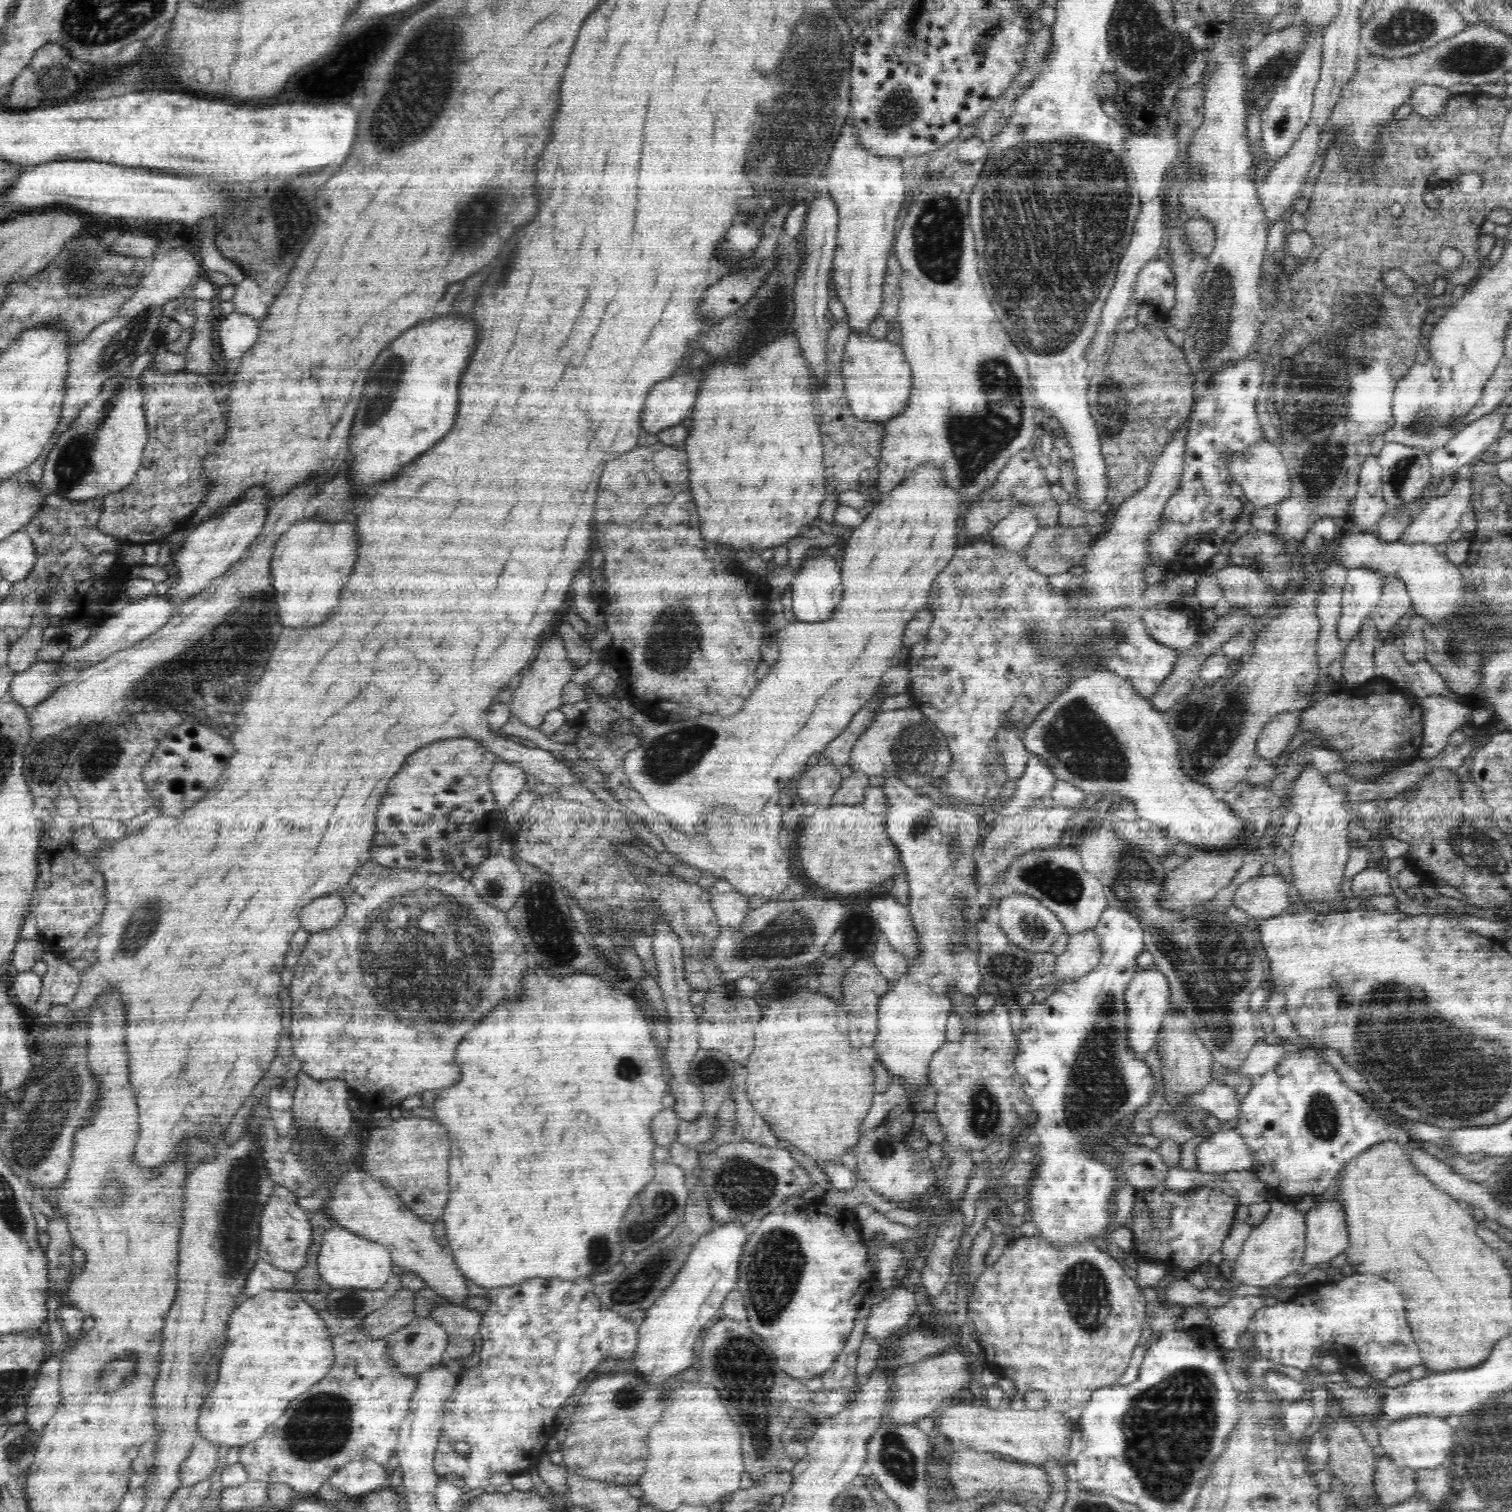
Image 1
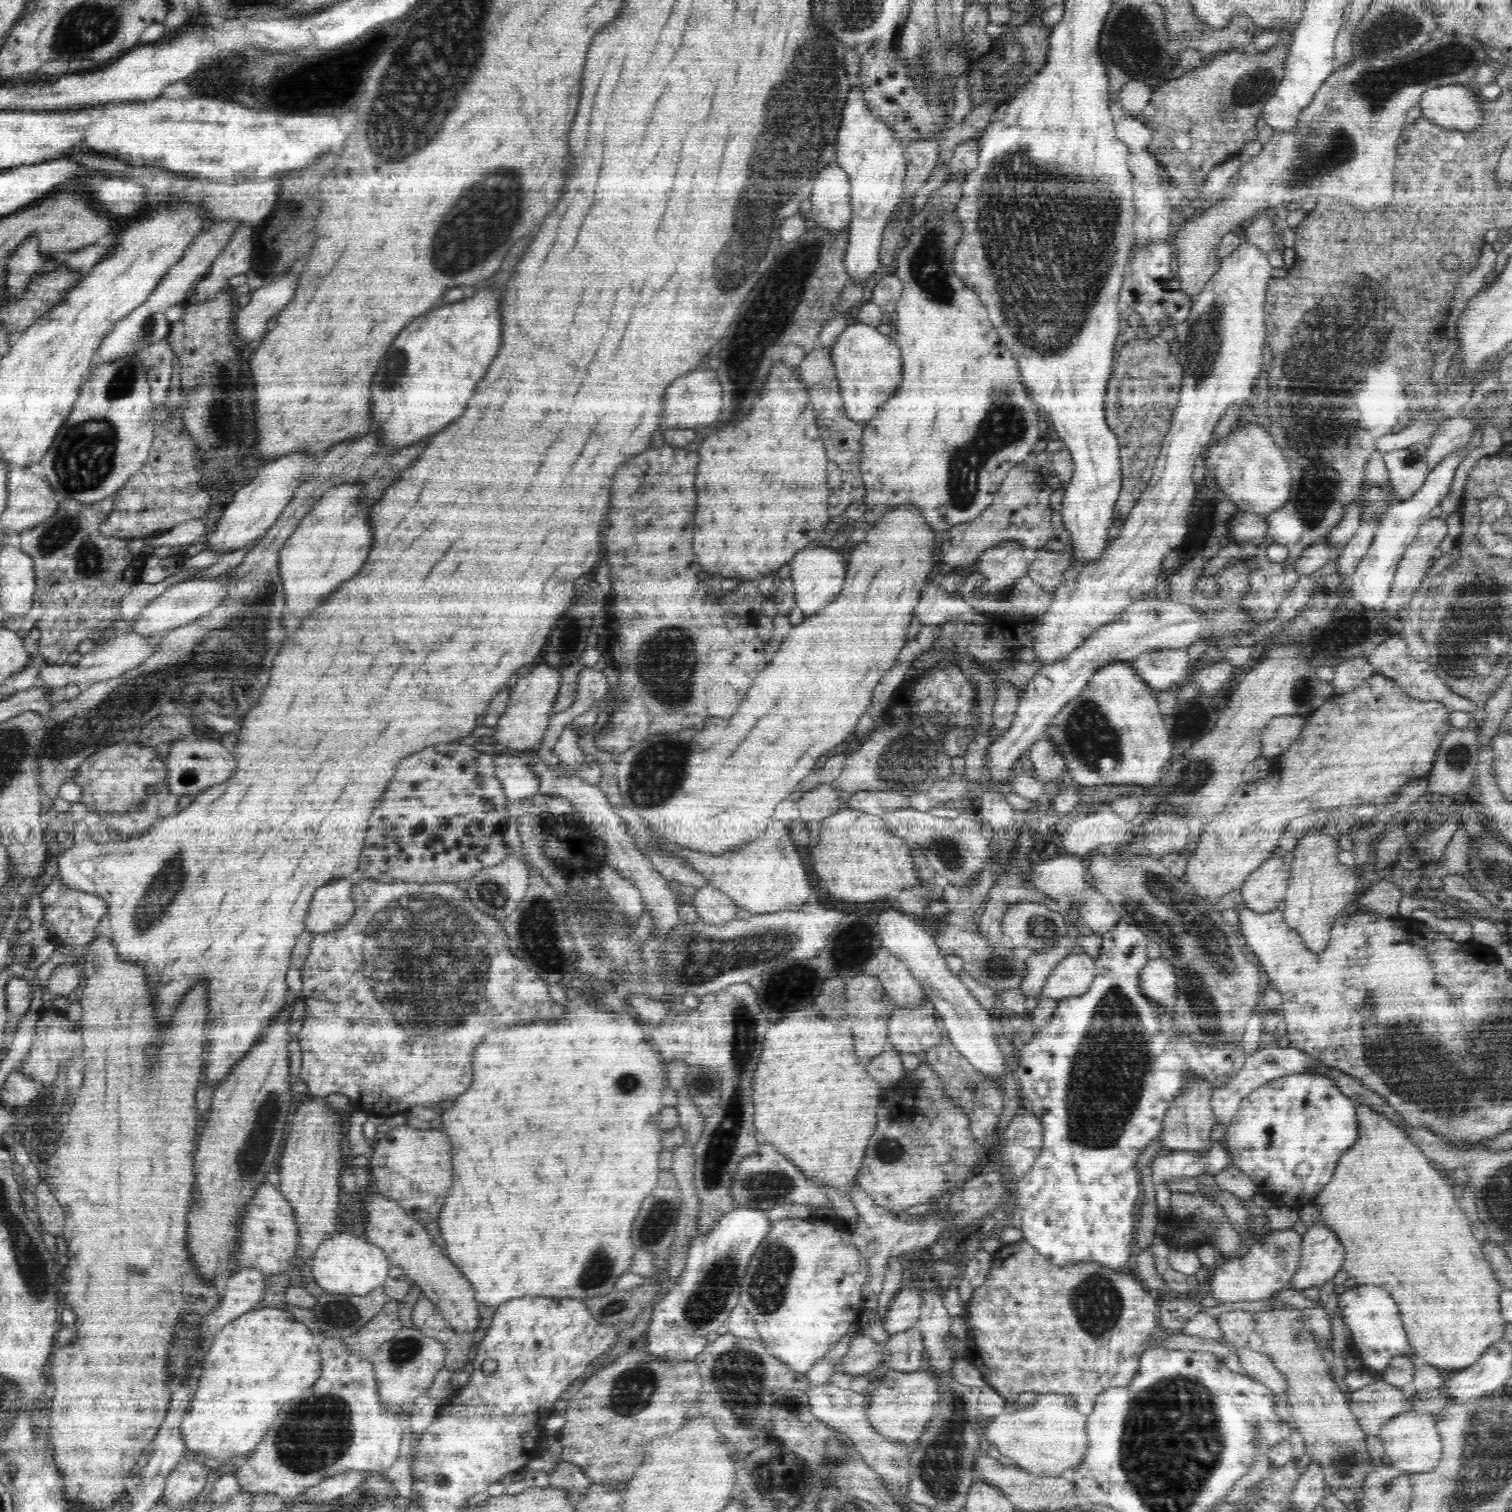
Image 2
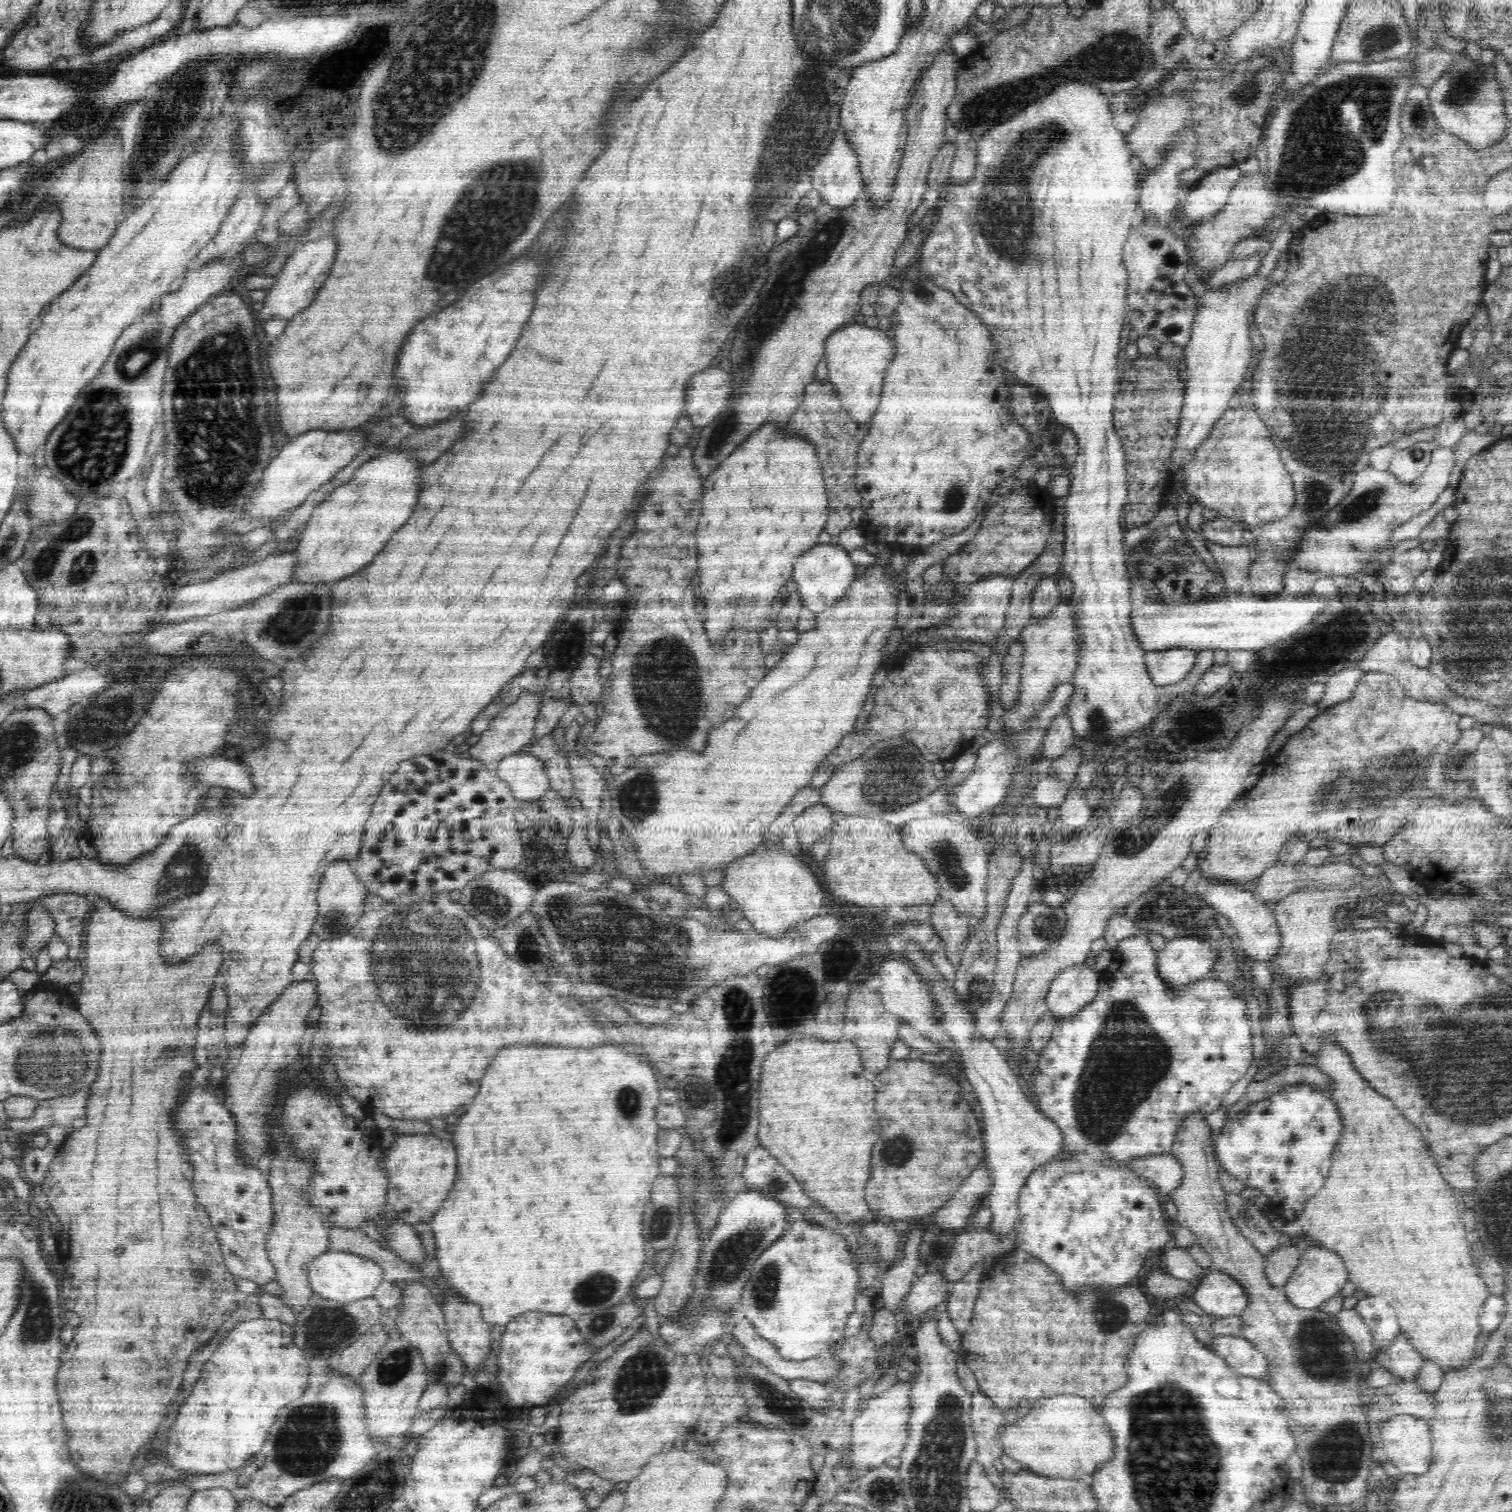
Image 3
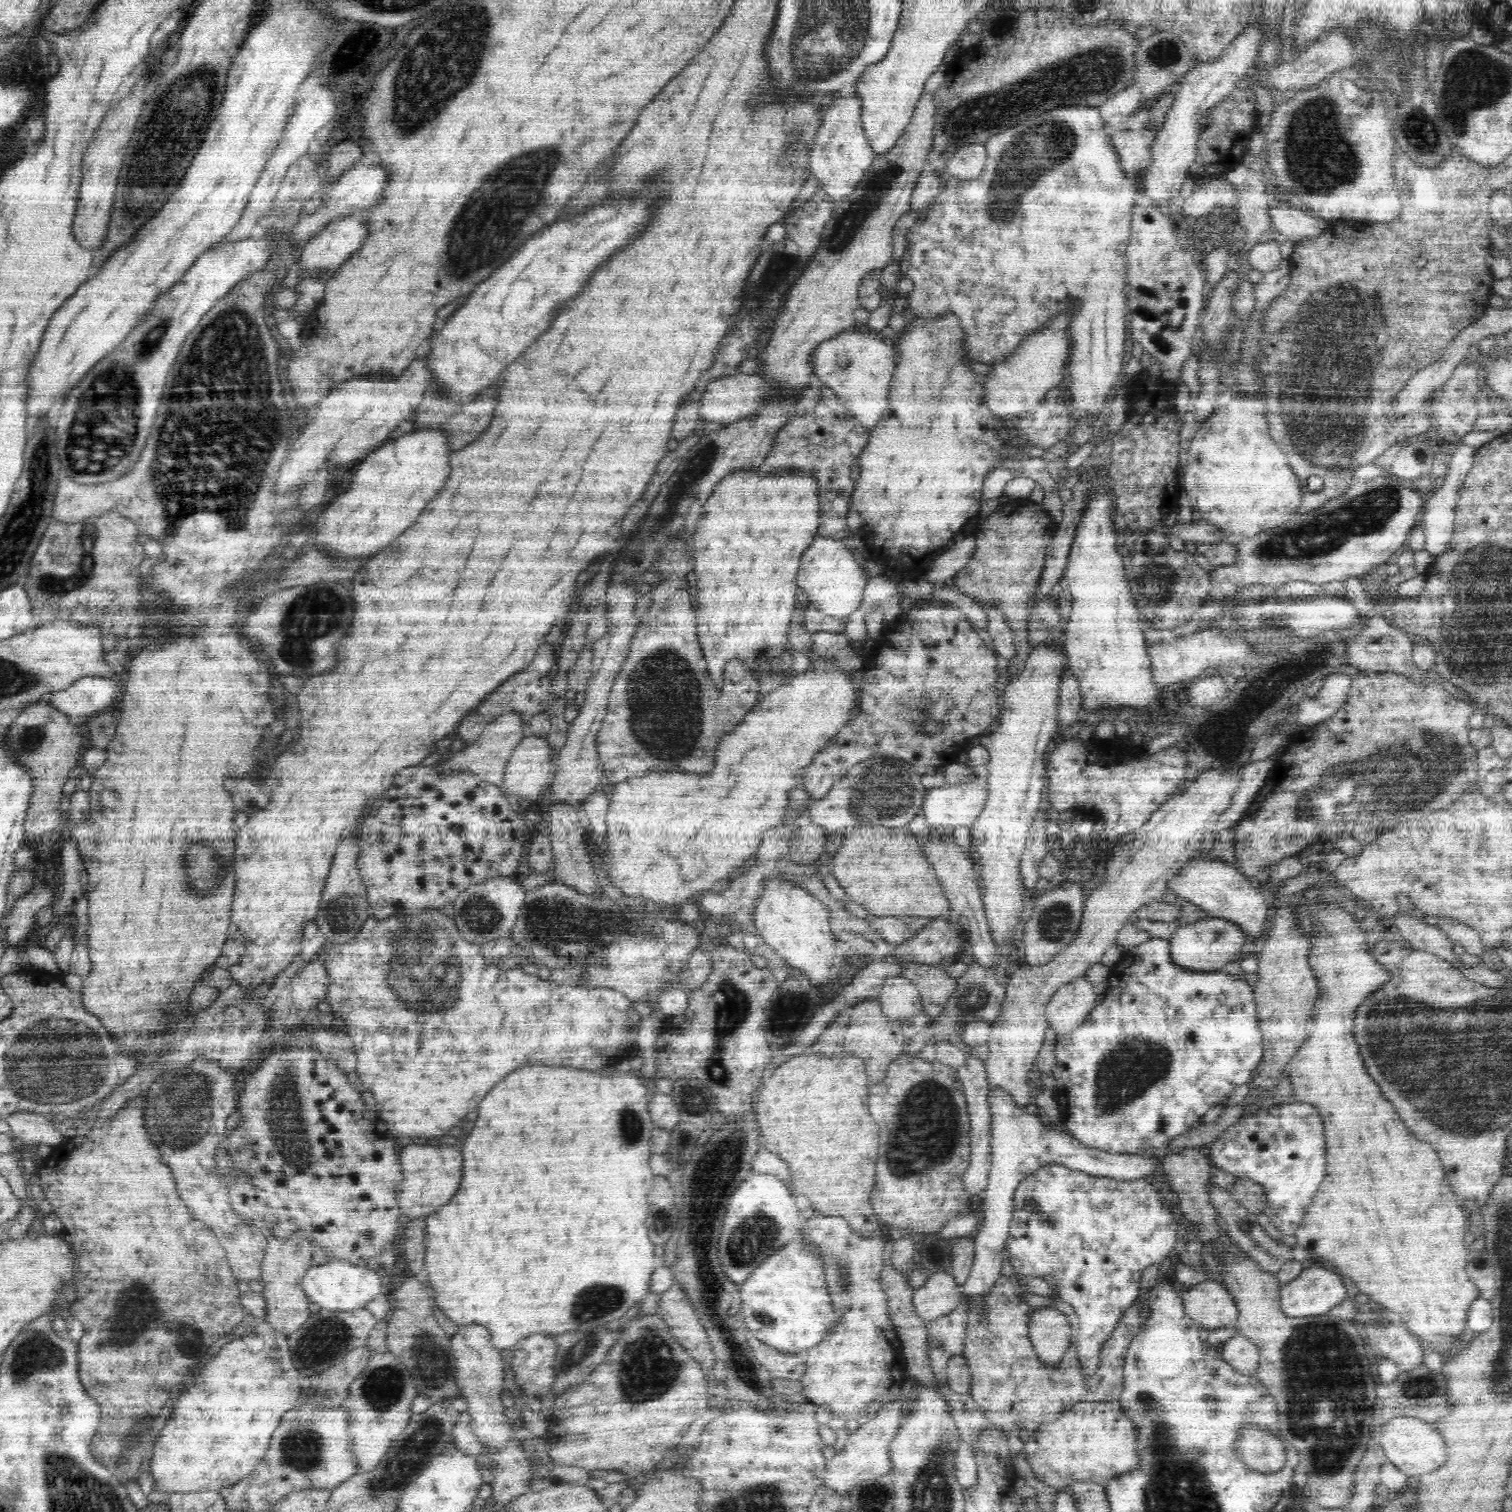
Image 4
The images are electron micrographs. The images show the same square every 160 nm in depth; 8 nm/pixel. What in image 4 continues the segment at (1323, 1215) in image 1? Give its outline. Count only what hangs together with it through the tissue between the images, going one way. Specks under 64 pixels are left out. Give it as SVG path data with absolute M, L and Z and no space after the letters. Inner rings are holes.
M1312 1263L1312 1266L1302 1270L1298 1278L1282 1285L1279 1305L1281 1311L1290 1318L1317 1317L1326 1314L1334 1306L1338 1306L1347 1298L1346 1288L1342 1284L1342 1278L1337 1273L1330 1271L1330 1265Z

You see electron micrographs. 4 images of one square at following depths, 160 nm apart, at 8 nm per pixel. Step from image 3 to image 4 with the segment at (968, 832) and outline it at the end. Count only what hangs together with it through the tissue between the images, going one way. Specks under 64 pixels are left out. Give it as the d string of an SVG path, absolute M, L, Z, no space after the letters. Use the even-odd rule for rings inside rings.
M936 829L931 830L931 833L934 839L925 843L922 851L943 887L946 899L950 904L950 917L953 920L960 916L968 918L970 934L966 936L966 942L973 946L975 960L978 960L984 968L995 970L998 954L996 954L995 943L988 932L988 920L986 920L984 905L982 905L982 890L978 884L978 865L974 864L973 856L968 856L962 847L954 843L949 832Z

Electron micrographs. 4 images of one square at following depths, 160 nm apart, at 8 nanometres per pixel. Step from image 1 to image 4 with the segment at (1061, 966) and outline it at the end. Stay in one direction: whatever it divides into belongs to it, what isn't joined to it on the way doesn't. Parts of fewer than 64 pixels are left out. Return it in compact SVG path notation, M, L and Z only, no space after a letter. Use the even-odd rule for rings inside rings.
M1076 977L1060 986L1045 1009L1049 1028L1057 1034L1070 1034L1096 1006L1097 995L1087 977Z

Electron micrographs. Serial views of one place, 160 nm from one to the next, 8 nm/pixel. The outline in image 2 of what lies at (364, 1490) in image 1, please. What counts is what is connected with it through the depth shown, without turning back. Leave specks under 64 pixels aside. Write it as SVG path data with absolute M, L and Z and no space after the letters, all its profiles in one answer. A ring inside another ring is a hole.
M350 1469L344 1473L326 1478L317 1486L308 1489L302 1496L301 1500L308 1502L326 1502L336 1498L348 1496L358 1490L358 1486L364 1482L364 1478L370 1476L369 1470Z

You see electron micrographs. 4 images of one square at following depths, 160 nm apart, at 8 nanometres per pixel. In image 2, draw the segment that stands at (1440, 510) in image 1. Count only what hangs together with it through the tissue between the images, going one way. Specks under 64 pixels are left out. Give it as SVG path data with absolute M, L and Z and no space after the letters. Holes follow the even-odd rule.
M1442 512L1440 518L1430 518L1423 526L1420 526L1418 535L1404 550L1404 556L1398 564L1398 568L1393 576L1393 581L1389 590L1389 595L1383 604L1383 610L1386 614L1397 618L1397 614L1402 606L1408 606L1416 588L1424 580L1430 566L1430 560L1434 558L1434 549L1439 546L1444 537L1448 536L1448 527L1446 518L1450 514Z

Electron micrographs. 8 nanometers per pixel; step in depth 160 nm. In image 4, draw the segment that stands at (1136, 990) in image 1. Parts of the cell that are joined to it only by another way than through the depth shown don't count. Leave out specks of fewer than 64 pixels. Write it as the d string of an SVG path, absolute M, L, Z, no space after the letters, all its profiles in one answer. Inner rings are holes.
M1206 917L1194 924L1181 924L1173 928L1170 938L1170 957L1176 965L1191 971L1218 971L1225 964L1241 958L1246 934L1234 923L1220 917Z

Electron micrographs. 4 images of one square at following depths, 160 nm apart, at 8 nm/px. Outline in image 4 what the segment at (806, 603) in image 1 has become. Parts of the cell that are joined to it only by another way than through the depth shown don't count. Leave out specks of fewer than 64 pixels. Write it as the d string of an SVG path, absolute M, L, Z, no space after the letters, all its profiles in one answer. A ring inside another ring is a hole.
M829 536L816 537L814 544L802 553L799 571L796 576L796 584L806 592L809 599L809 606L817 608L828 616L845 618L852 612L860 608L864 588L866 586L866 576L878 576L884 572L880 564L874 564L872 560L868 562L868 572L866 568L856 562L852 550L840 539L833 539Z

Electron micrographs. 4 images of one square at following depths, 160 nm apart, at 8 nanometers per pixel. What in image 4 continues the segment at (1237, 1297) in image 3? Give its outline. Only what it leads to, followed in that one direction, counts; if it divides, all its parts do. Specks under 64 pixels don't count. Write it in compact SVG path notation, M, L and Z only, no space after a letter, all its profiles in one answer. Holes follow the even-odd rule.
M1207 1279L1181 1292L1186 1314L1206 1330L1236 1324L1239 1310L1224 1283Z

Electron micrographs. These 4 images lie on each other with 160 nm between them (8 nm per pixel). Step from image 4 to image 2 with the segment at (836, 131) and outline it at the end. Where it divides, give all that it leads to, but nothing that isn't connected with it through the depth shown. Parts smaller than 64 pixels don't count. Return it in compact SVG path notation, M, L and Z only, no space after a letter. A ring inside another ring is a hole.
M836 160L830 161L817 175L809 196L809 214L816 227L826 229L830 235L837 235L849 226L852 218L850 182Z

